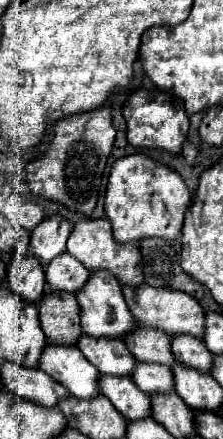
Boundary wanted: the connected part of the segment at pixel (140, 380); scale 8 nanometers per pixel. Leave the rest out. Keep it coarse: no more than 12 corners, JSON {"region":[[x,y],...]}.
{"region":[[135,363],[131,379],[149,393],[171,393],[167,365]]}

